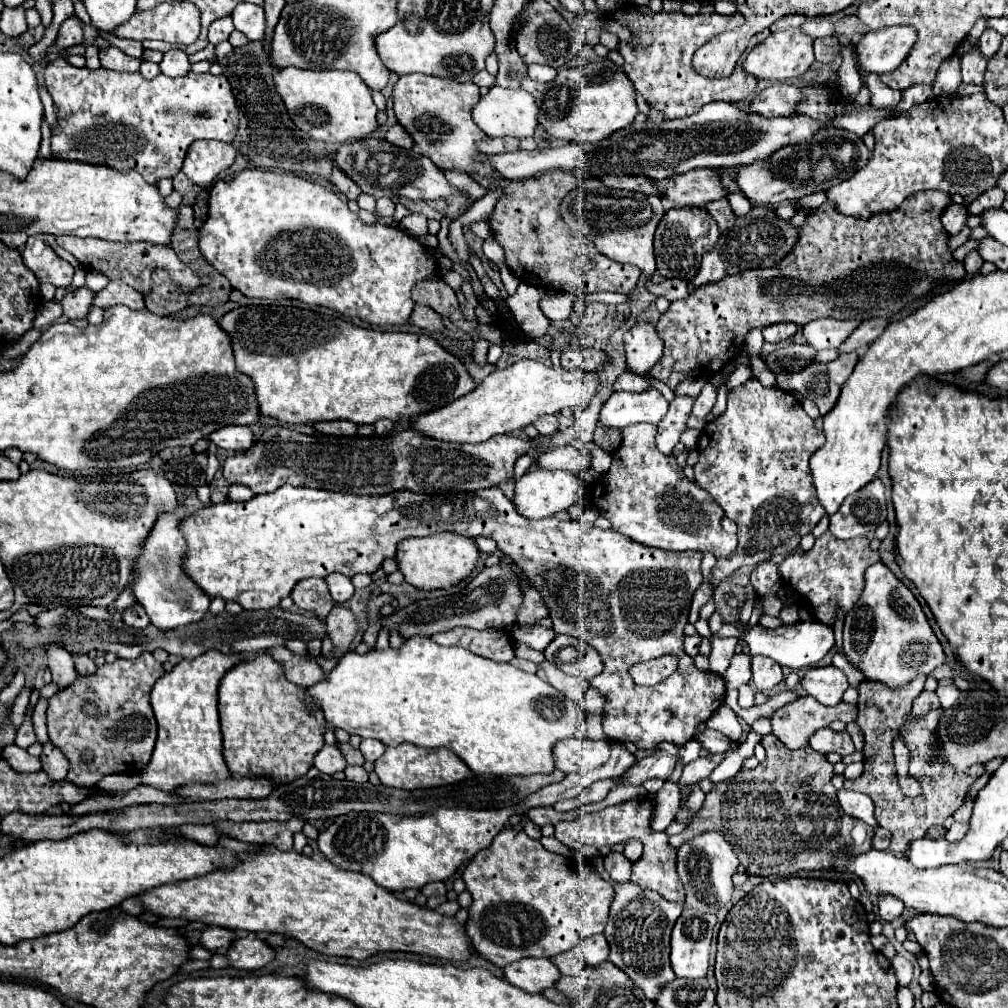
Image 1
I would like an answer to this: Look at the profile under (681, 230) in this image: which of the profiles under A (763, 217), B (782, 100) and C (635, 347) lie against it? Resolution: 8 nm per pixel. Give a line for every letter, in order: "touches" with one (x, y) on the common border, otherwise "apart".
A: touches (705, 253)
B: apart
C: apart

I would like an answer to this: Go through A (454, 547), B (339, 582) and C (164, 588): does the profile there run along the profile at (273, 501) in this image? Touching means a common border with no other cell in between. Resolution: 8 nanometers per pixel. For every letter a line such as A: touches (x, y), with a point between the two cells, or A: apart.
A: touches (432, 533)
B: touches (339, 573)
C: touches (182, 561)

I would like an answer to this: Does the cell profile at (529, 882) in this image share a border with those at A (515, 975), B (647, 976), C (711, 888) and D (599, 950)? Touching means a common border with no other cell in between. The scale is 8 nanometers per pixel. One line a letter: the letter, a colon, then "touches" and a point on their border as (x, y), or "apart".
A: touches (527, 957)
B: touches (609, 908)
C: apart
D: touches (586, 937)

